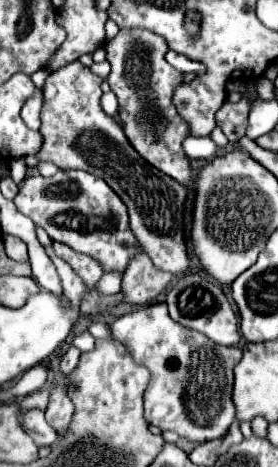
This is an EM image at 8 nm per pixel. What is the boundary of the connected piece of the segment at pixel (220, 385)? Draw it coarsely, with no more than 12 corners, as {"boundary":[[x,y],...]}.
{"boundary":[[167,304],[111,322],[145,366],[145,420],[223,438],[239,346],[173,322]]}

